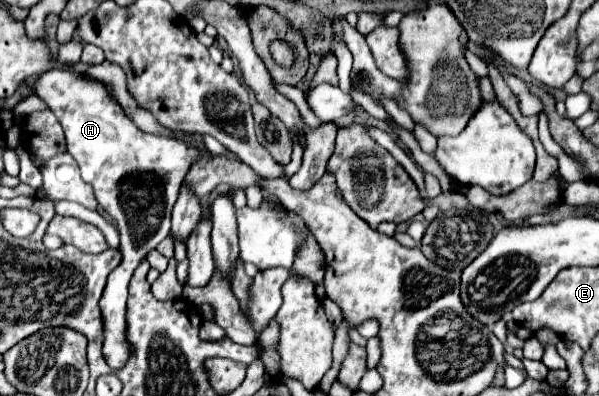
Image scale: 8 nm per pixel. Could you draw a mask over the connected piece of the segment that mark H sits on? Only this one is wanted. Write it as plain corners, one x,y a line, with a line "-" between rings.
53,69
43,73
35,85
33,93
43,99
65,131
67,151
81,167
81,177
95,189
97,203
117,221
121,233
121,265
109,275
107,287
99,301
105,339
103,357
111,369
123,367
129,353
127,343
127,285
129,279
145,255
155,249
171,233
171,209
177,201
183,175
197,159
197,151
181,141
151,135
135,127
131,119
123,113
117,101
113,101
101,83
91,83
81,77
81,73
71,73
63,69

